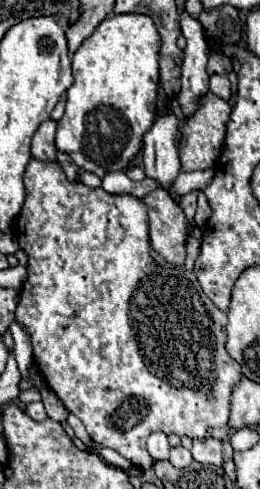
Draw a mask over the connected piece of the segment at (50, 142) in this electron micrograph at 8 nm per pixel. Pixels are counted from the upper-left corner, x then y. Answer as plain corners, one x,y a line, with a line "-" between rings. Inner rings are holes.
43,121
37,129
37,133
33,135
31,141
31,155
39,161
55,161
55,129
57,123
55,121

